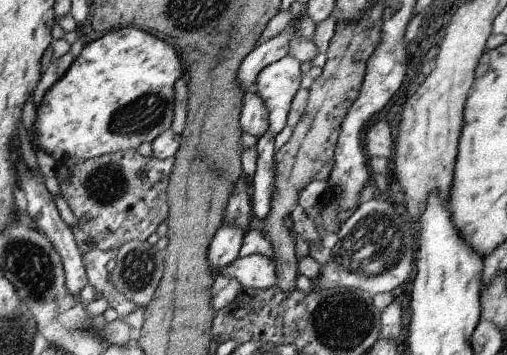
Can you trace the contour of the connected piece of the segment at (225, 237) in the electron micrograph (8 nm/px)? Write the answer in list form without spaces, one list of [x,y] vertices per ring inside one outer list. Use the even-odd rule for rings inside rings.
[[[223,224],[214,235],[209,246],[209,265],[213,276],[218,276],[222,269],[225,269],[239,256],[238,251],[246,232],[238,227]]]

